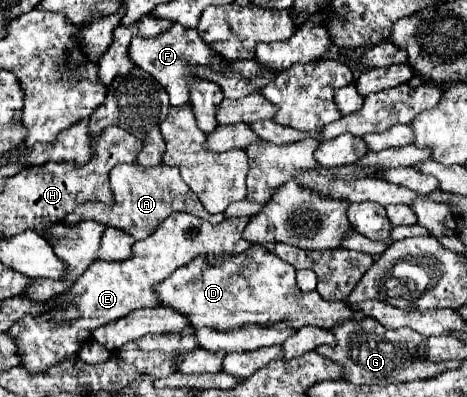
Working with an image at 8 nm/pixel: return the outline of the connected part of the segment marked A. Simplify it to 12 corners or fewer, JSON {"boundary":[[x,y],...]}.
{"boundary":[[118,164],[114,202],[84,204],[66,226],[94,220],[148,238],[172,212],[210,214],[174,166]]}

